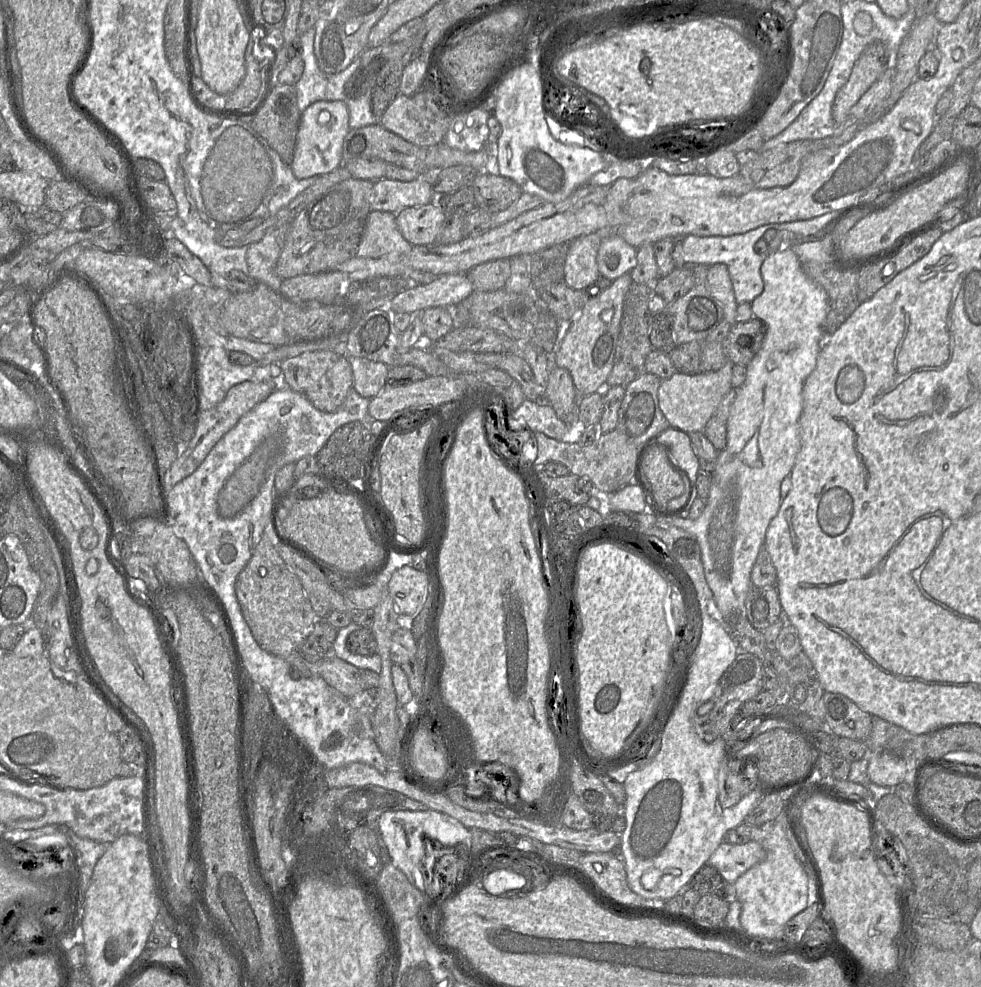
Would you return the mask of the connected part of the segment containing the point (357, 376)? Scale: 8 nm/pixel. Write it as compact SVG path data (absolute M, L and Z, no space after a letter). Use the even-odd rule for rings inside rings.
M349 357L352 368L353 388L365 398L371 399L385 386L389 368L386 364L362 357Z

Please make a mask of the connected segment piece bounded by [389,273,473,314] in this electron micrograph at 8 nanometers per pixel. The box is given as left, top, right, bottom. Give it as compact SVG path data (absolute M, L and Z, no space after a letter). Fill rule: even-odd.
M467 273L437 276L428 284L419 284L399 293L389 305L391 312L413 313L432 307L460 304L473 292Z

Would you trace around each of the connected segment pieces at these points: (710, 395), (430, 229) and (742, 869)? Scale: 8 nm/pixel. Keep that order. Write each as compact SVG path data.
M726 359L724 365L716 371L692 374L675 371L671 377L661 380L658 404L669 426L686 433L703 432L724 396L733 389L731 383L733 366L734 363Z
M437 202L407 207L396 215L397 226L411 245L435 242L447 215Z
M751 840L745 844L721 843L708 860L724 881L735 881L754 865L763 861L766 851L760 842Z

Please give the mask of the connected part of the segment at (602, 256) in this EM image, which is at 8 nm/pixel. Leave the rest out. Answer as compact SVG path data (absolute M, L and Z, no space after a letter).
M619 235L606 237L597 252L600 275L615 280L629 273L637 264L637 248L628 244Z

